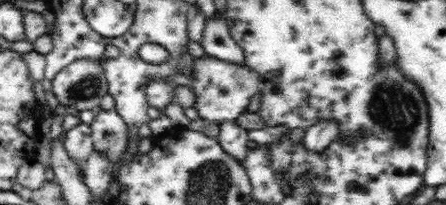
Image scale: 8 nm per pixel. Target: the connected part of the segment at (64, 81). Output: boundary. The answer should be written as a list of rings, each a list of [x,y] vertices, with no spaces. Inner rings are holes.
[[[81,57],[66,64],[52,80],[52,92],[60,106],[76,108],[79,111],[97,110],[103,96],[109,94],[105,67],[96,57]]]

